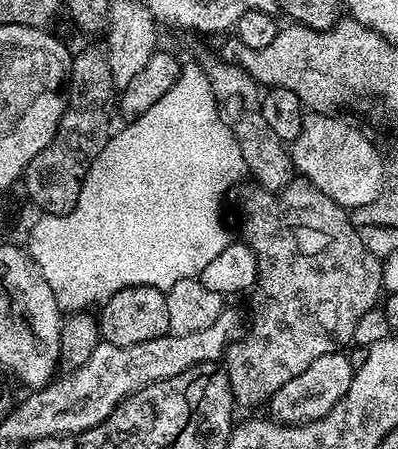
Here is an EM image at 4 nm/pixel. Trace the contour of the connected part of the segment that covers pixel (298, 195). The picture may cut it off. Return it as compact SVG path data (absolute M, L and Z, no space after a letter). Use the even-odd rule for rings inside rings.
M294 180L285 190L261 190L252 188L252 191L244 198L244 203L240 206L240 230L242 240L254 252L258 260L258 276L254 287L256 294L256 303L252 306L252 323L247 323L246 329L237 337L236 341L228 348L228 353L222 359L222 365L228 372L228 383L232 389L232 397L237 403L244 406L260 406L268 404L278 388L289 383L298 376L300 372L305 372L308 365L313 364L320 356L326 356L328 353L343 351L344 345L349 345L354 336L354 327L358 324L358 319L371 310L377 309L378 303L382 298L382 262L376 255L371 254L362 244L358 232L354 232L349 211L328 196L323 195L318 188L312 186L307 180Z

